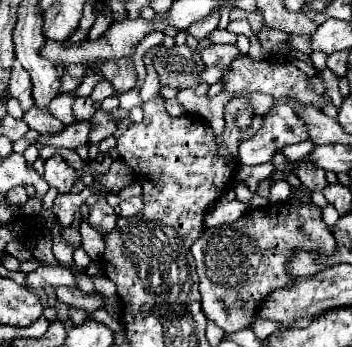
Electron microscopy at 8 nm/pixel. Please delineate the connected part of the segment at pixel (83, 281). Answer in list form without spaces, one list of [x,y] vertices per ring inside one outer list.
[[[72,263],[70,266],[77,276],[77,286],[76,287],[82,290],[84,293],[87,293],[87,294],[94,293],[95,288],[94,288],[93,282],[85,274],[78,271],[74,267],[74,263]]]

